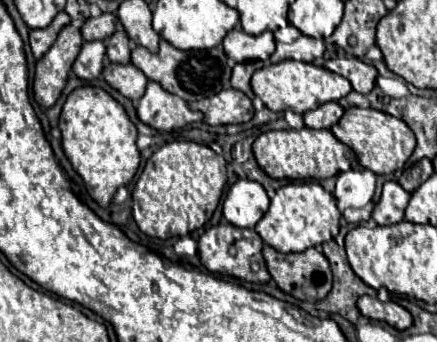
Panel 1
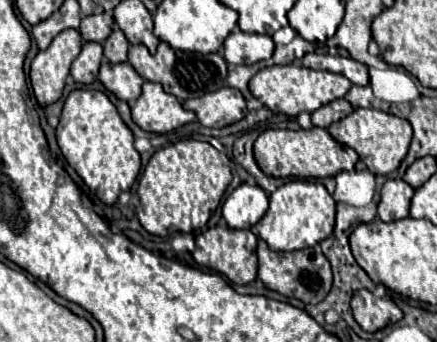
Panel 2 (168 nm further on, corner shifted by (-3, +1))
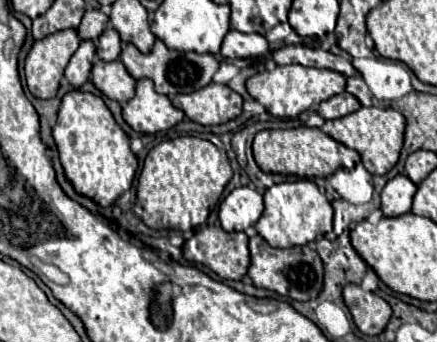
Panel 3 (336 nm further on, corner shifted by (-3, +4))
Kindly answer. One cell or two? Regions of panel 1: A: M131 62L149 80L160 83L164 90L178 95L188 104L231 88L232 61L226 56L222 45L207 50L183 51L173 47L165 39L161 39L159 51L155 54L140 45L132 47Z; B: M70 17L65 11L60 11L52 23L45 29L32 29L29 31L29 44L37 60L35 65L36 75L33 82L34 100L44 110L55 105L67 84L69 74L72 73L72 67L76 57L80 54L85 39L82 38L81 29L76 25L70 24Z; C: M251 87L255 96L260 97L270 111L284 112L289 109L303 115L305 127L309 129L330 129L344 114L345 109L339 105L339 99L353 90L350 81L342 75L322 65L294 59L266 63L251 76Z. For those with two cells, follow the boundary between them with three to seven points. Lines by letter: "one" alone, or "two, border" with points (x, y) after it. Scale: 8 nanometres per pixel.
A: one
B: two, border (69, 24), (66, 24), (59, 31), (52, 44), (37, 60)
C: two, border (337, 102), (334, 100), (323, 102), (316, 108), (306, 110), (302, 114)

